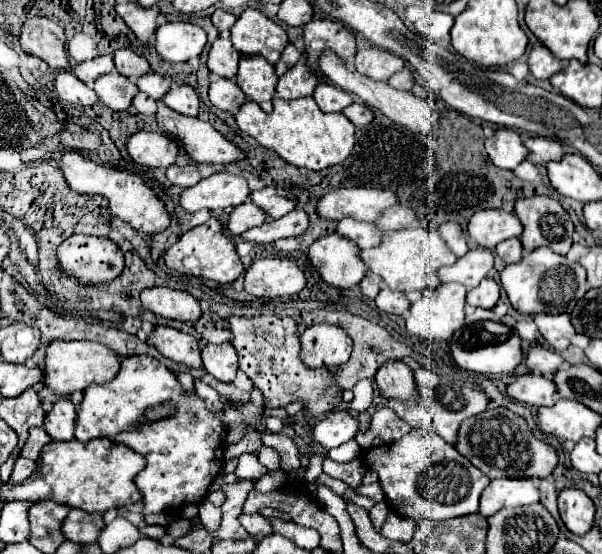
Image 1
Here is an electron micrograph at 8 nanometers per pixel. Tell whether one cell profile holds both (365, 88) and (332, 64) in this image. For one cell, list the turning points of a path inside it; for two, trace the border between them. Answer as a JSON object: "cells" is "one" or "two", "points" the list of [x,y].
{"cells":"one","points":[[347,79]]}

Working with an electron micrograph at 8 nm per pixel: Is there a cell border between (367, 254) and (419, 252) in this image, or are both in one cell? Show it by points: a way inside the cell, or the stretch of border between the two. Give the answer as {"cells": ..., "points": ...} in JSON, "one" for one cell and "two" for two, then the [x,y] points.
{"cells":"one","points":[[393,262]]}

